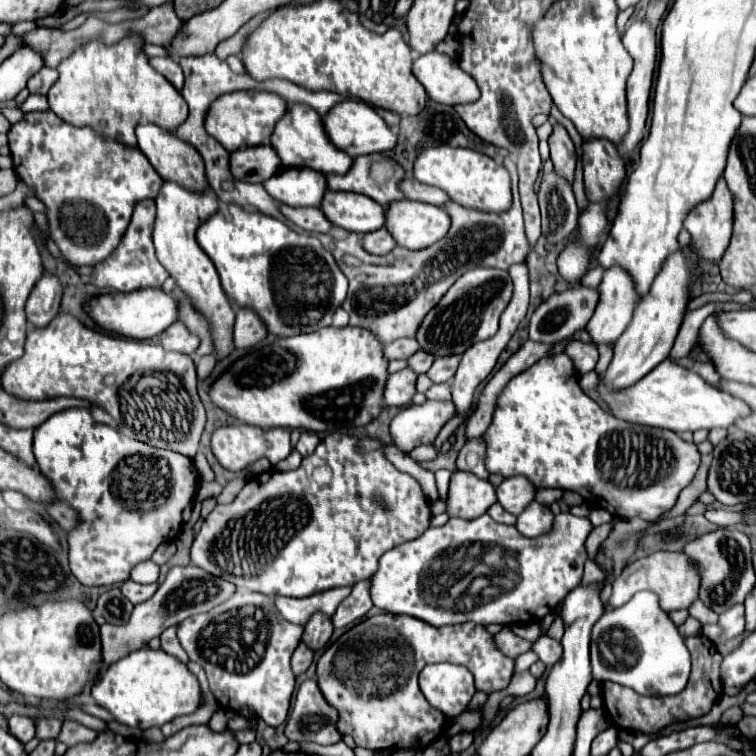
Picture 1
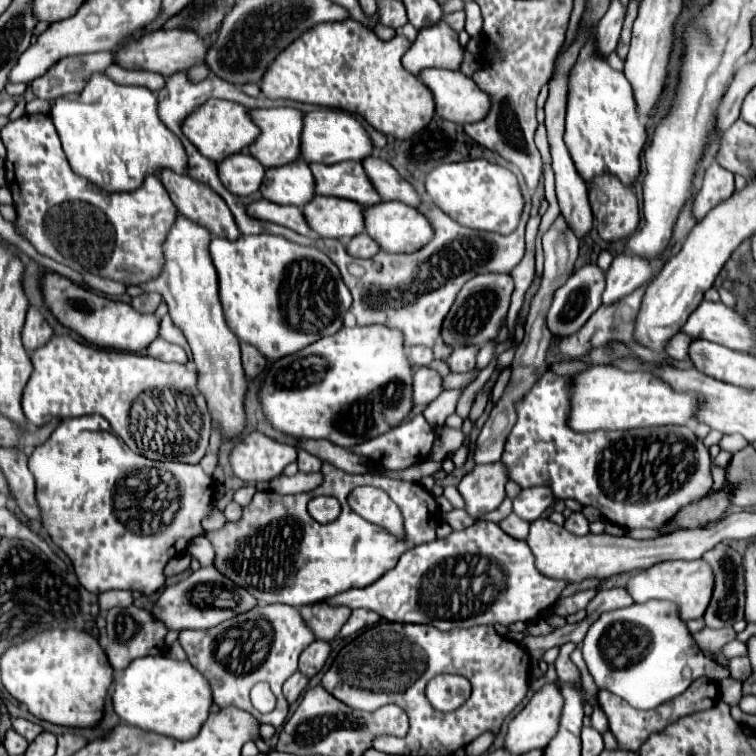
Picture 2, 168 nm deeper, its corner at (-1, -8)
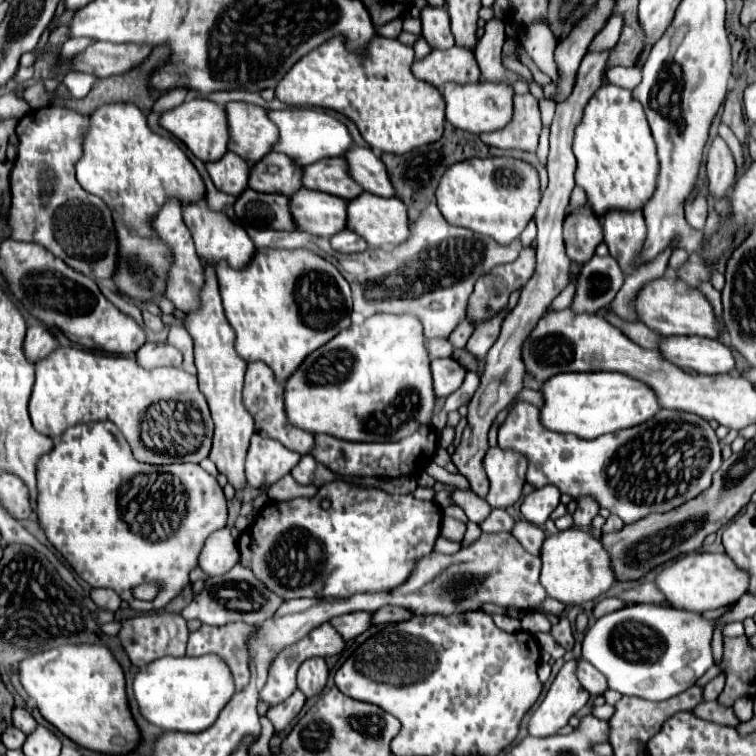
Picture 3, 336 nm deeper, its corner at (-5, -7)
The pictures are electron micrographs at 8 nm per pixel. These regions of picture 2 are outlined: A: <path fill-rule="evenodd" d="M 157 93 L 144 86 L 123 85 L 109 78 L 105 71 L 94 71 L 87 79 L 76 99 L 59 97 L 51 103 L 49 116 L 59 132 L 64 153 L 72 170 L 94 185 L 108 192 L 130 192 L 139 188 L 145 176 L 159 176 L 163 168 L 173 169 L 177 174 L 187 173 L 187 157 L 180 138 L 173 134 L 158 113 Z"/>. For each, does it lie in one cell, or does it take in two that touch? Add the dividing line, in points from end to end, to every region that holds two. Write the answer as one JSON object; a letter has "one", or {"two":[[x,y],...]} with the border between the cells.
{"A":"one"}

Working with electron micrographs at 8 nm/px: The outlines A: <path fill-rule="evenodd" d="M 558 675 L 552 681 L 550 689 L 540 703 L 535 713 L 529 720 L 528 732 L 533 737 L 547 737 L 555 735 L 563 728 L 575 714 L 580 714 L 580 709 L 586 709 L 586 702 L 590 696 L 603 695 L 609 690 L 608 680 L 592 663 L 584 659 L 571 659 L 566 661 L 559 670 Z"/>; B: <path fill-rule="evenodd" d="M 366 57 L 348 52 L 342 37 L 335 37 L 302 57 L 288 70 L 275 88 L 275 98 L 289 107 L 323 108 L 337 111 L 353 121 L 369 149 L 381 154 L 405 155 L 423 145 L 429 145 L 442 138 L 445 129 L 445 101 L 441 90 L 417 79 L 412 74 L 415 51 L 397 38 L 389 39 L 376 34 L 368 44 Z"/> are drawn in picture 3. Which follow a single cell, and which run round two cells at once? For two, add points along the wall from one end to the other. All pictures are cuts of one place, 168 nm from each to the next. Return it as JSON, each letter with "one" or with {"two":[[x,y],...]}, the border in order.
{"A":{"two":[[579,660],[575,675],[581,686],[590,695]]},"B":"one"}

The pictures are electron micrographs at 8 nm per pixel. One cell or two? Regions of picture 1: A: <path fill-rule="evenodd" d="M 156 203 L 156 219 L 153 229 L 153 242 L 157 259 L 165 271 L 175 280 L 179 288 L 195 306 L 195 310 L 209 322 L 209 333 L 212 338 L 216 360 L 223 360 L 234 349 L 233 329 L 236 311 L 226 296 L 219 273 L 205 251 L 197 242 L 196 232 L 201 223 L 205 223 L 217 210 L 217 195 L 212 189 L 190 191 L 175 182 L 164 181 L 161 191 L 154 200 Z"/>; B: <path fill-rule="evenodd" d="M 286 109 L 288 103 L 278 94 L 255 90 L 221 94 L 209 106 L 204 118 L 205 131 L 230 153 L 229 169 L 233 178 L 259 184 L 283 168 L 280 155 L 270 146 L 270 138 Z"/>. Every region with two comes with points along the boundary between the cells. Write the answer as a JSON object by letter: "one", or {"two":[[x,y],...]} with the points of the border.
{"A":"one","B":{"two":[[269,144],[247,145],[229,152]]}}

